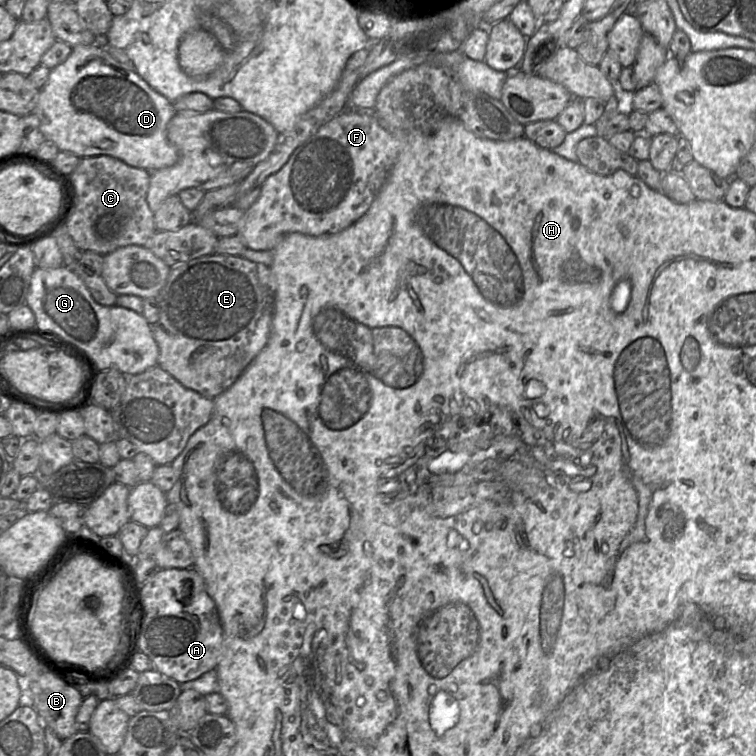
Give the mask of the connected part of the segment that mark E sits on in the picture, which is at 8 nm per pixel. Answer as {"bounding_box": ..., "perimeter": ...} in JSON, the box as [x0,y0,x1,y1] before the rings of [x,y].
{"bounding_box":[151,253,274,399],"perimeter":[[[213,253],[171,267],[166,284],[157,296],[160,318],[151,325],[159,349],[158,365],[184,387],[215,399],[235,383],[267,344],[274,299],[271,267],[243,256]]]}

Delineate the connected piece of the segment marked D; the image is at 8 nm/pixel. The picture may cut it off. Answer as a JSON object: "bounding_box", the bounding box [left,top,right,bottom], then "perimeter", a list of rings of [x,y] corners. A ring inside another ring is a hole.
{"bounding_box":[34,44,179,172],"perimeter":[[[78,44],[72,47],[69,57],[63,63],[51,69],[47,83],[40,90],[34,113],[40,119],[40,130],[46,140],[54,142],[60,151],[74,153],[80,158],[107,155],[117,158],[132,167],[142,168],[150,172],[173,166],[179,159],[177,149],[167,138],[168,123],[176,114],[171,102],[152,89],[148,83],[139,76],[136,70],[131,71],[125,68],[121,63],[112,58],[108,52],[95,44]]]}

